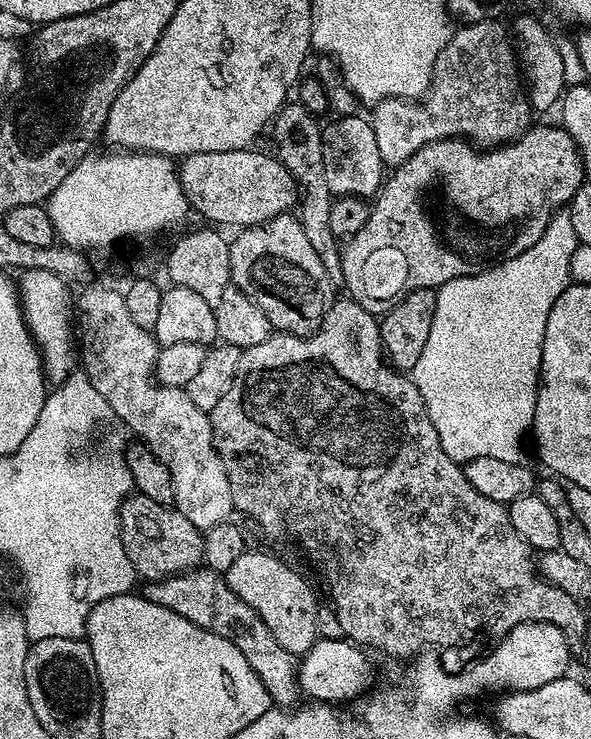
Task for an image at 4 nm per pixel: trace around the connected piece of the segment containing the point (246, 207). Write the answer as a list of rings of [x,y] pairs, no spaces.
[[[246,147],[183,157],[178,164],[178,175],[189,209],[205,216],[209,225],[229,224],[232,230],[264,224],[275,216],[291,213],[298,204],[295,178],[275,155],[252,151]]]

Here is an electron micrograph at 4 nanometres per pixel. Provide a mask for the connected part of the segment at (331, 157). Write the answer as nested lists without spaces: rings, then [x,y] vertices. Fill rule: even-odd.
[[[360,114],[341,116],[321,131],[323,138],[323,174],[328,191],[334,196],[373,197],[384,181],[386,165],[378,151],[371,121]]]

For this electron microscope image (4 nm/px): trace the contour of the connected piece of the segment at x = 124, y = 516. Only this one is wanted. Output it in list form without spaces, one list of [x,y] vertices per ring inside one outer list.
[[[133,494],[120,504],[120,537],[133,568],[149,581],[163,580],[177,572],[191,572],[201,567],[204,558],[204,538],[175,507],[159,504],[150,498]]]

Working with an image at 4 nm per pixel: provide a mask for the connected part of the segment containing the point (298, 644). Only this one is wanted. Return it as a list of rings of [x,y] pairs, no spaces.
[[[245,550],[238,554],[230,570],[223,572],[225,582],[262,618],[266,630],[274,636],[274,642],[282,646],[292,656],[303,657],[305,652],[313,648],[318,639],[316,623],[320,620],[320,608],[316,605],[316,592],[287,564],[268,552],[252,552]]]

